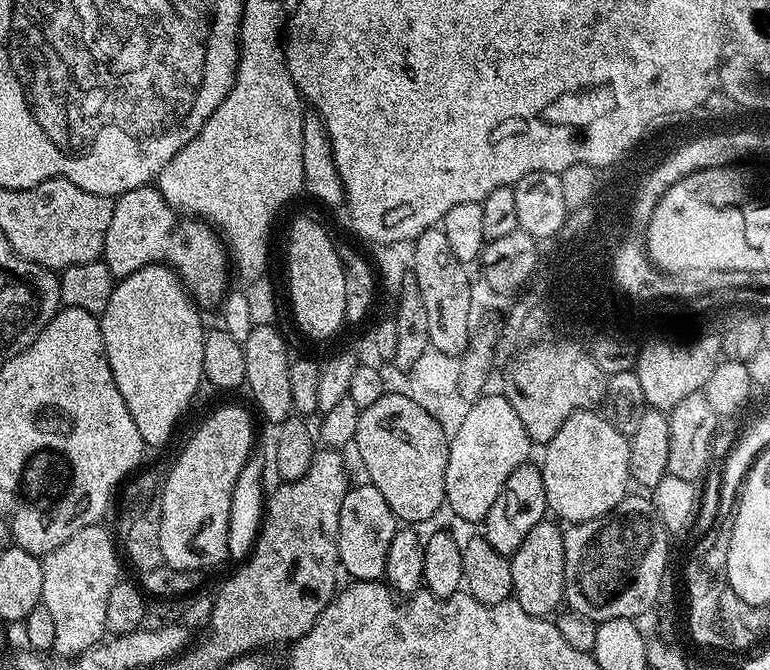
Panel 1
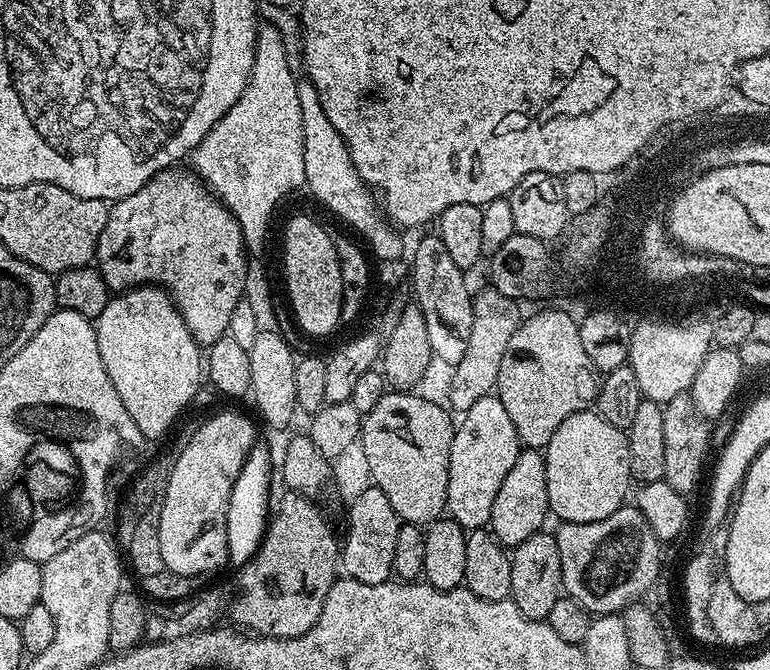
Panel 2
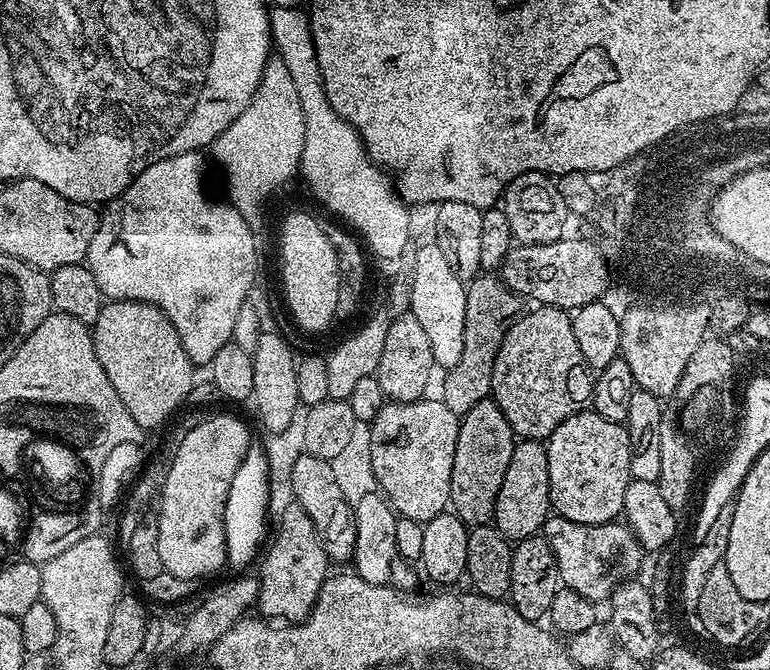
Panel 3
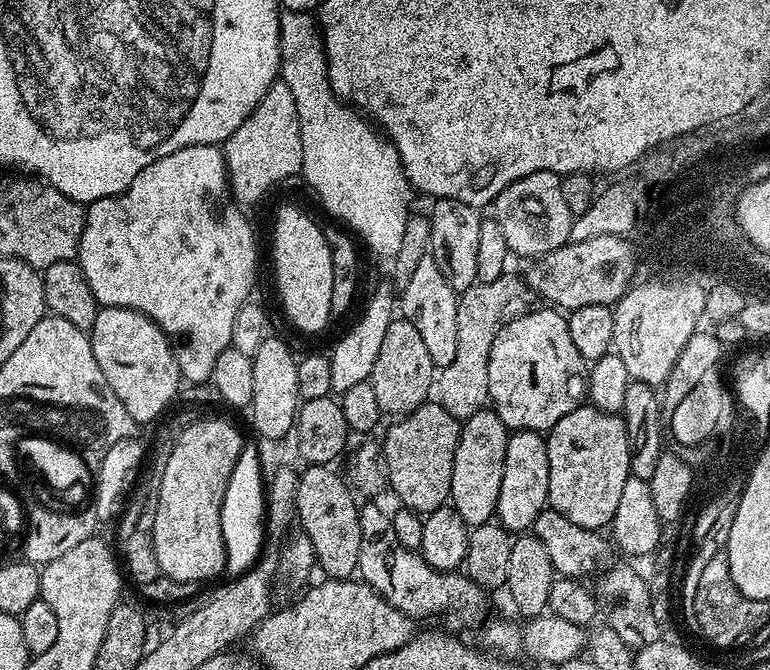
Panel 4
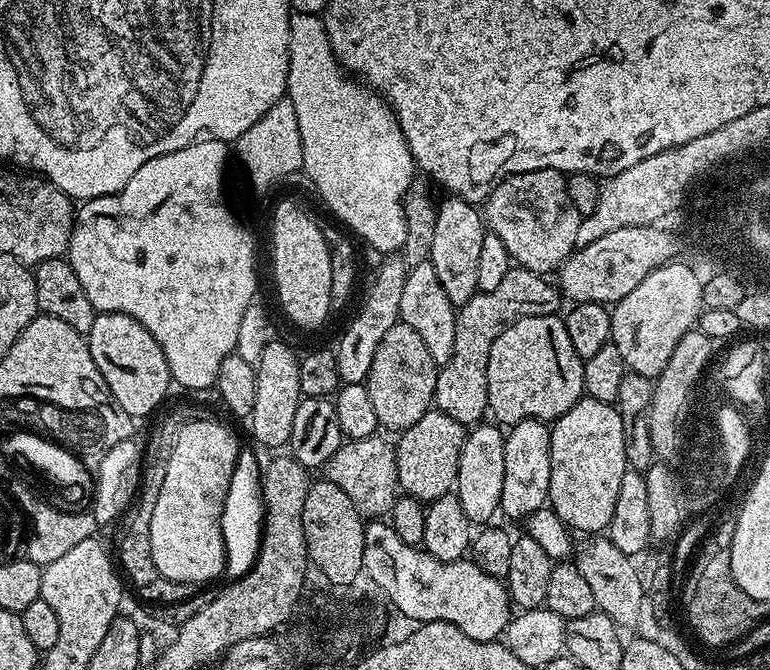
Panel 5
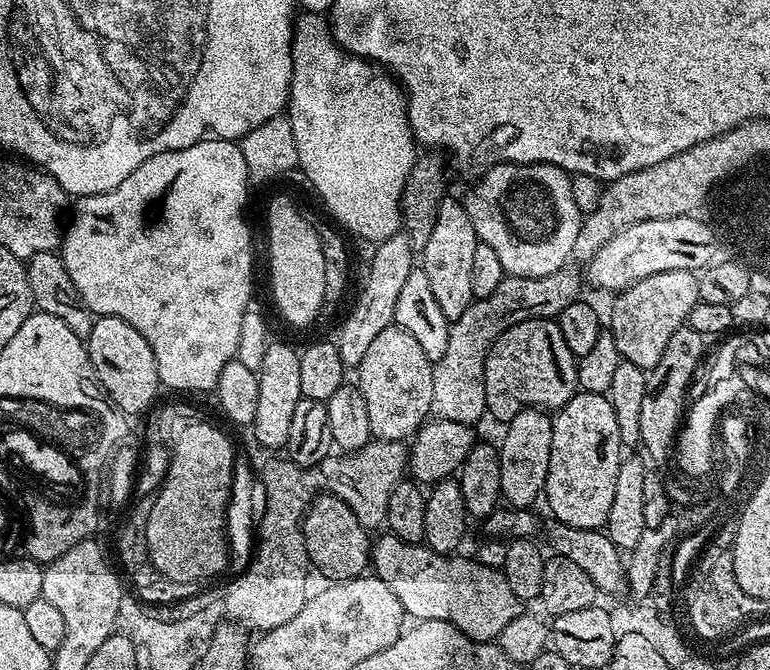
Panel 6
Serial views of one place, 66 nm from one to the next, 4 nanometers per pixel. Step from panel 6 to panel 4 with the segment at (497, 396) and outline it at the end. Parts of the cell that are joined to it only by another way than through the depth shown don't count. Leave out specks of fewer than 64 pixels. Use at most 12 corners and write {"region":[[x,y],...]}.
{"region":[[552,306],[490,346],[488,398],[547,434],[585,403],[586,361]]}

